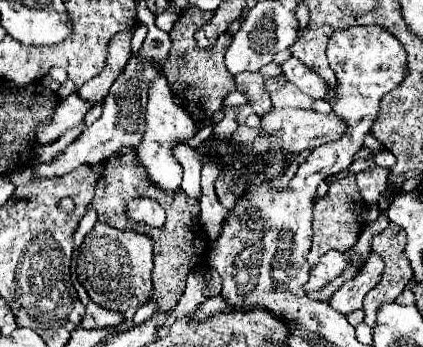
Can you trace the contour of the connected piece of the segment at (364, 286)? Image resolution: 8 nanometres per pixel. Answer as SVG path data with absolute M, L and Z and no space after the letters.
M371 253L365 261L363 269L347 283L343 283L333 297L329 299L329 305L339 311L341 315L349 315L355 309L361 309L363 297L379 283L383 273L383 257Z

